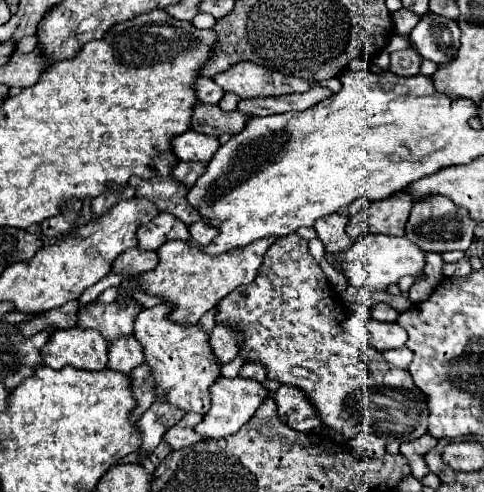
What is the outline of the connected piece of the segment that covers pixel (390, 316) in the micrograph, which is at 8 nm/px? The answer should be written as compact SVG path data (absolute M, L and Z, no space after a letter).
M376 303L376 305L372 305L372 309L370 309L370 313L372 313L372 317L374 319L380 319L380 321L396 321L398 319L398 311L394 311L390 305L386 305L386 303Z

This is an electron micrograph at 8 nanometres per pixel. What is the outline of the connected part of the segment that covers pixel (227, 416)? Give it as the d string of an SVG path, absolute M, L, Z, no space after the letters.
M218 377L216 383L210 387L210 411L204 413L202 421L194 427L194 431L198 431L198 435L202 435L204 439L222 439L226 435L236 433L244 423L248 423L248 419L254 415L254 411L260 407L262 399L268 395L268 391L252 379L242 379L242 377L234 377L234 379L226 379L226 377Z

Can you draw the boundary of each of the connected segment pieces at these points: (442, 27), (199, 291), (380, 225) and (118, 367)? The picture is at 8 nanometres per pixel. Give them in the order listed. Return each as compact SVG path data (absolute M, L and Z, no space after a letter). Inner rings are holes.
M428 11L420 17L410 33L410 41L418 53L434 63L446 63L458 51L460 29L456 21Z
M194 223L190 227L190 235L194 235L194 239L190 241L172 240L164 243L158 250L158 265L152 271L134 275L126 281L122 281L122 289L116 297L118 305L128 305L128 303L136 303L124 289L138 289L146 295L158 297L164 303L172 305L172 311L168 313L168 319L184 325L184 323L198 323L198 319L210 311L214 307L214 303L218 303L218 299L226 297L228 293L232 293L236 287L252 283L254 275L258 273L258 267L262 263L262 255L266 253L266 249L274 243L274 239L260 239L254 241L246 247L238 247L238 251L228 251L222 253L218 257L210 257L210 255L202 255L200 249L191 247L192 241L196 243L210 243L210 239L214 239L214 227L206 227L206 223Z
M406 193L392 195L390 199L384 199L384 201L370 201L364 211L350 217L350 223L346 225L346 233L352 241L356 241L358 237L366 233L382 233L382 235L400 237L404 235L404 225L406 225L412 205L414 201ZM400 223L402 223L402 231L396 229ZM392 225L394 225L394 231L384 229Z
M132 335L126 339L118 339L118 343L112 343L108 349L106 369L110 369L110 371L130 375L130 371L142 363L144 363L142 347L138 347L138 343L134 343Z

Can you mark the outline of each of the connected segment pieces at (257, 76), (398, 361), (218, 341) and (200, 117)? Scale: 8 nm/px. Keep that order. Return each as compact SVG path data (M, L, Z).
M236 63L222 75L216 75L214 81L230 93L236 93L240 99L254 97L278 97L286 93L304 93L312 85L328 87L333 93L340 90L341 83L336 77L316 83L298 77L286 77L278 71L254 65L254 63Z
M400 347L400 349L392 349L392 351L384 353L384 359L400 369L406 369L410 365L412 357L414 357L414 353L408 347Z
M216 325L210 333L210 349L218 365L226 365L238 355L238 339L234 339L234 335L230 335L224 327Z
M198 103L194 107L194 115L192 115L192 131L212 135L212 137L220 137L222 133L236 135L242 131L242 127L246 125L248 119L252 119L252 115L240 113L238 109L222 111L218 105Z

